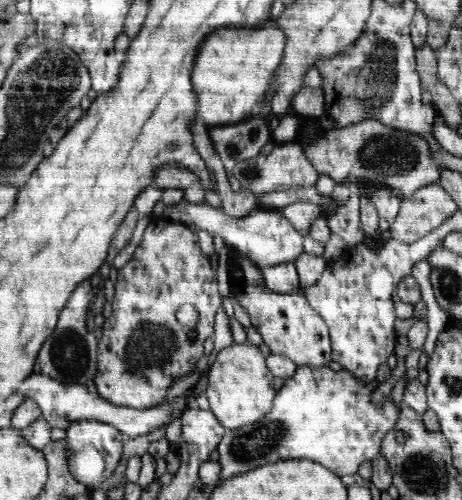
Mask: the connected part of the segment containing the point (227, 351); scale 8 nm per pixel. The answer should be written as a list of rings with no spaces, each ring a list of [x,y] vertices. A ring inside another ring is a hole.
[[[234,342],[234,345],[214,353],[208,368],[206,397],[212,413],[226,430],[240,429],[240,426],[258,421],[272,409],[277,393],[272,386],[275,375],[268,369],[267,358],[258,346]]]

